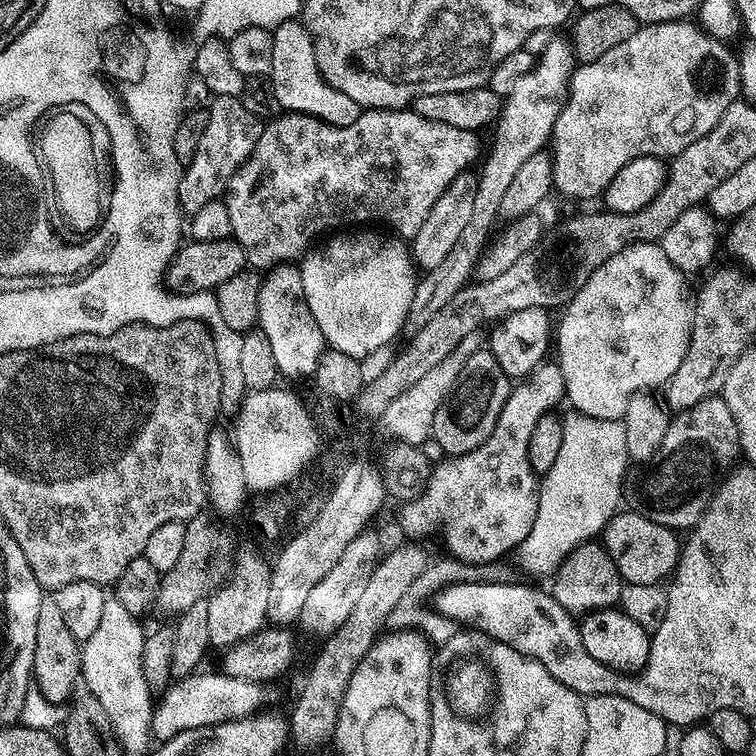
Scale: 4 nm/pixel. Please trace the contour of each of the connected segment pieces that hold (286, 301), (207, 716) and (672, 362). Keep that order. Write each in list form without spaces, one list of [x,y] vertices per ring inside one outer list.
[[[285,262],[267,269],[260,289],[254,292],[256,297],[255,319],[260,319],[260,328],[268,339],[268,348],[272,351],[272,360],[284,376],[308,376],[316,371],[318,358],[324,351],[324,335],[310,314],[310,306],[302,290],[302,274],[295,263]]]
[[[195,672],[177,679],[153,709],[152,735],[160,742],[172,740],[186,730],[212,727],[228,720],[255,715],[270,694],[261,683],[236,679],[223,672]]]
[[[659,243],[631,244],[618,254],[610,257],[602,266],[598,266],[598,270],[594,270],[590,274],[588,281],[576,290],[572,295],[572,299],[568,301],[563,309],[563,312],[565,311],[564,317],[558,320],[558,327],[554,332],[554,352],[560,355],[558,363],[564,375],[566,400],[567,403],[572,403],[569,405],[575,411],[594,418],[619,420],[623,417],[632,396],[637,395],[641,390],[656,390],[652,388],[658,387],[657,389],[659,389],[661,386],[667,385],[668,379],[674,374],[674,370],[678,370],[678,366],[682,366],[682,358],[686,358],[686,350],[690,346],[694,292],[693,289],[688,289],[688,280],[689,277],[685,273],[679,272],[674,266],[674,262],[670,262],[670,258],[666,258],[666,254],[660,249]]]

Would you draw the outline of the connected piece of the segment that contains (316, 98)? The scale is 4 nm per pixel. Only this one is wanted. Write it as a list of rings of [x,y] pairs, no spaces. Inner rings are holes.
[[[299,19],[287,20],[271,29],[274,58],[270,87],[274,98],[278,98],[284,112],[301,112],[307,116],[317,116],[330,126],[354,126],[362,111],[354,98],[349,98],[330,85],[318,83],[316,59],[312,50],[312,39]],[[316,84],[318,85],[316,88]]]

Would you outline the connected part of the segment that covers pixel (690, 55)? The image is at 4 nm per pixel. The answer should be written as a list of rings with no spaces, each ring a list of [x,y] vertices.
[[[667,20],[664,24],[646,24],[637,27],[636,32],[630,34],[630,38],[626,38],[626,42],[614,46],[614,50],[602,54],[602,58],[598,58],[594,62],[580,64],[576,71],[572,73],[572,81],[568,84],[568,98],[554,117],[550,137],[552,182],[557,193],[560,191],[562,195],[574,196],[578,200],[588,200],[591,196],[599,197],[604,189],[610,186],[614,174],[618,174],[618,170],[622,170],[622,166],[626,166],[626,162],[634,162],[634,158],[639,156],[671,158],[678,155],[682,150],[686,150],[686,146],[690,146],[690,142],[698,142],[698,138],[710,134],[710,130],[714,130],[714,126],[718,126],[722,114],[726,114],[726,110],[731,104],[737,103],[741,99],[740,61],[737,53],[733,49],[731,52],[724,45],[727,43],[723,39],[714,37],[711,33],[704,31],[699,23],[688,23],[692,22]]]

